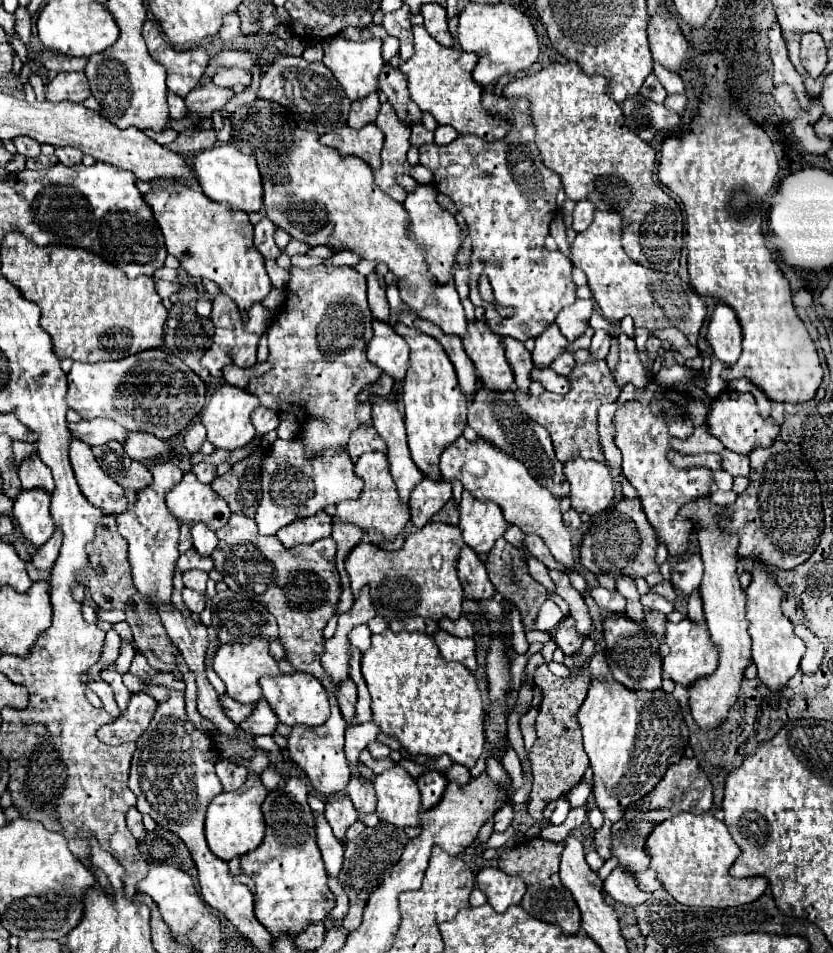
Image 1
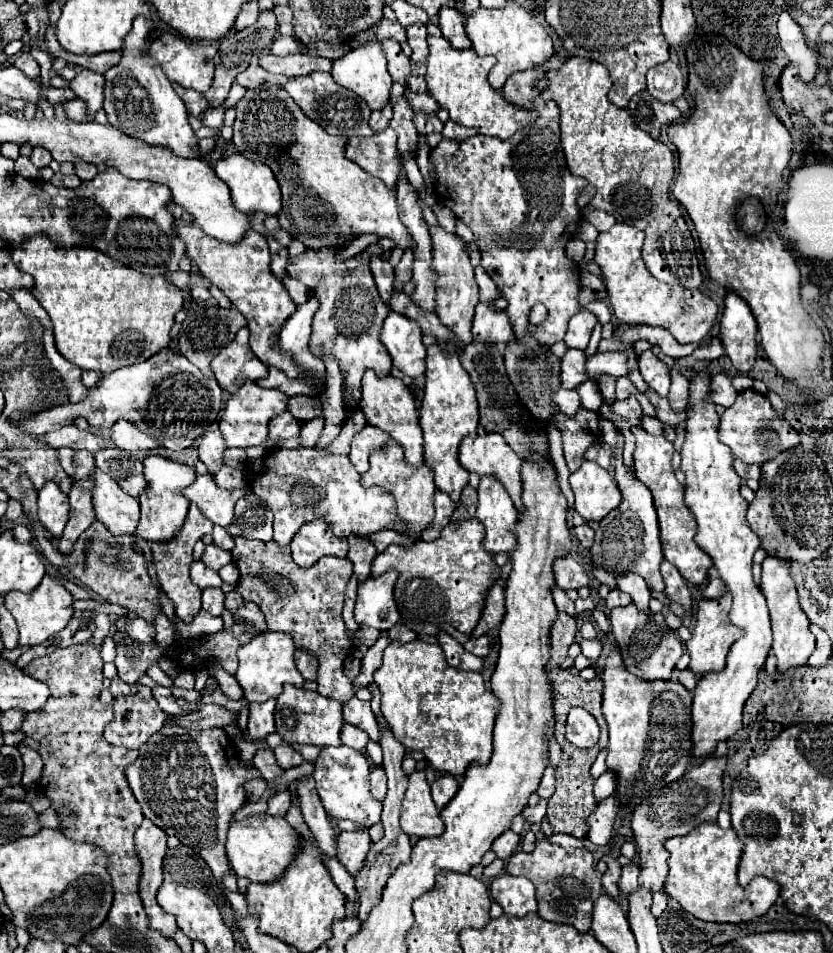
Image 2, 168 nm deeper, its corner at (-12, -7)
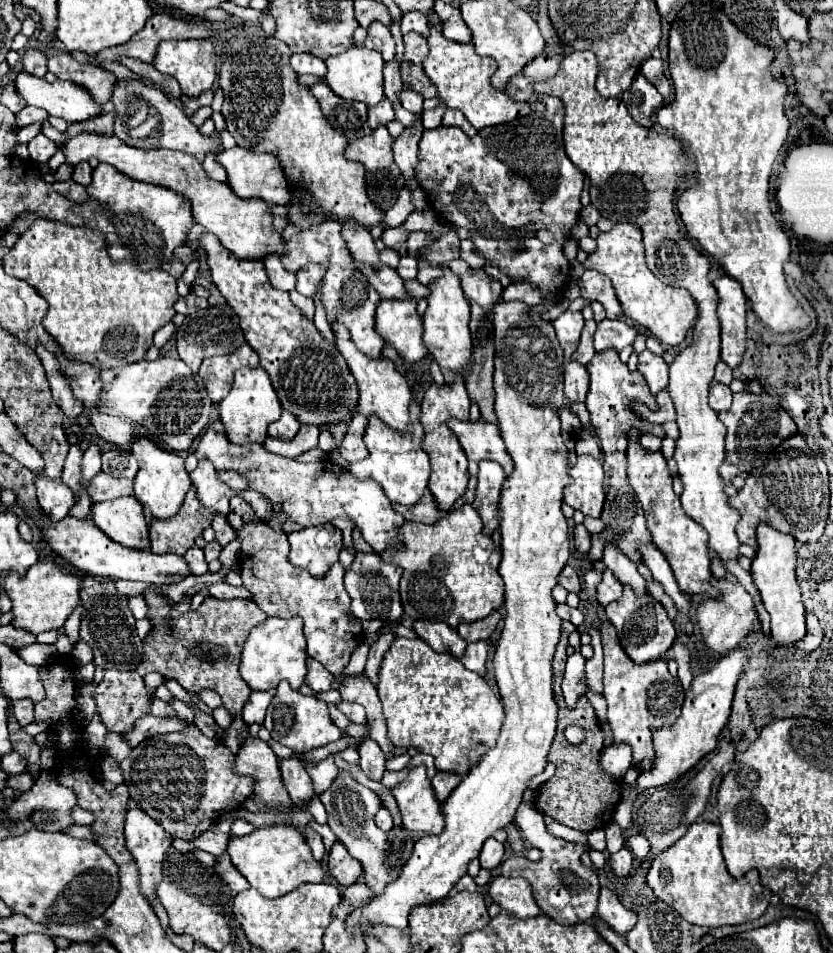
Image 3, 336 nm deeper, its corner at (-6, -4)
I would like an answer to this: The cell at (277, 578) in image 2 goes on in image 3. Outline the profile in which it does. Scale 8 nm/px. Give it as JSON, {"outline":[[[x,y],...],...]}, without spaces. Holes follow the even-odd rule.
{"outline":[[[247,522],[237,534],[241,538],[241,578],[243,586],[253,592],[253,602],[267,616],[301,616],[305,622],[307,654],[319,660],[331,674],[339,674],[347,666],[353,650],[365,638],[361,620],[351,614],[351,598],[343,588],[345,568],[337,562],[325,578],[313,578],[307,570],[291,566],[291,562],[287,560],[287,534],[277,532],[267,522]]]}

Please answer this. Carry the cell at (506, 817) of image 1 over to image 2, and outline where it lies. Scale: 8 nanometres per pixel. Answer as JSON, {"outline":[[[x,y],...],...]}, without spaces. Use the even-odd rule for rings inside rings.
{"outline":[[[507,829],[493,841],[493,851],[497,853],[499,859],[507,861],[517,851],[517,845],[519,845],[519,835],[513,829]]]}

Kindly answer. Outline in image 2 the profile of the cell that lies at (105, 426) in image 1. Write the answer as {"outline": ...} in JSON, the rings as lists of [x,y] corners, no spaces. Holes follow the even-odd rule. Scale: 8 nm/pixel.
{"outline":[[[67,425],[67,427],[61,427],[57,431],[43,433],[37,439],[47,443],[53,449],[71,447],[71,449],[87,449],[89,453],[97,453],[97,451],[105,449],[105,439],[101,435],[95,435],[95,433],[89,433],[89,431],[81,431],[75,425]]]}

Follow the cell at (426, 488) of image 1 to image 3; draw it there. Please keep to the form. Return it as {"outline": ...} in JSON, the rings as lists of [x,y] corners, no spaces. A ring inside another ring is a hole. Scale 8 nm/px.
{"outline":[[[429,490],[423,492],[421,500],[413,506],[413,508],[401,508],[401,514],[407,518],[407,520],[413,520],[413,522],[421,522],[421,524],[433,524],[435,520],[439,520],[441,512],[431,496]]]}

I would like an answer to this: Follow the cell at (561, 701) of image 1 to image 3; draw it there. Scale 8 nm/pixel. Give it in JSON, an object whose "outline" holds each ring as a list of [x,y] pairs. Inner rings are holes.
{"outline":[[[563,622],[561,640],[559,640],[555,656],[553,656],[553,696],[555,696],[555,702],[559,706],[559,716],[557,716],[557,734],[555,734],[555,740],[551,744],[551,750],[547,754],[547,760],[555,764],[555,776],[537,788],[533,804],[541,814],[547,814],[557,822],[587,834],[587,832],[597,830],[597,828],[607,828],[611,824],[613,812],[621,800],[623,790],[621,790],[621,780],[615,780],[613,776],[605,774],[601,768],[599,758],[603,752],[605,736],[603,736],[603,730],[599,728],[593,706],[589,704],[587,698],[579,698],[577,708],[569,710],[563,702],[563,696],[561,696],[561,680],[563,680],[563,668],[565,668],[565,660],[567,660],[565,648],[569,646],[567,638],[571,632],[575,632],[575,626],[571,622]],[[573,724],[585,730],[585,740],[577,746],[569,744],[563,736],[563,730],[567,726],[573,726]]]}

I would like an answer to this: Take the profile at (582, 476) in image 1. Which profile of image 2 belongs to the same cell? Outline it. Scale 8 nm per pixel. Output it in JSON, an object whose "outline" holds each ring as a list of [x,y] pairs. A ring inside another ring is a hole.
{"outline":[[[585,461],[575,473],[571,473],[569,483],[575,493],[575,511],[585,521],[601,521],[621,503],[615,479],[607,469],[593,461]]]}

